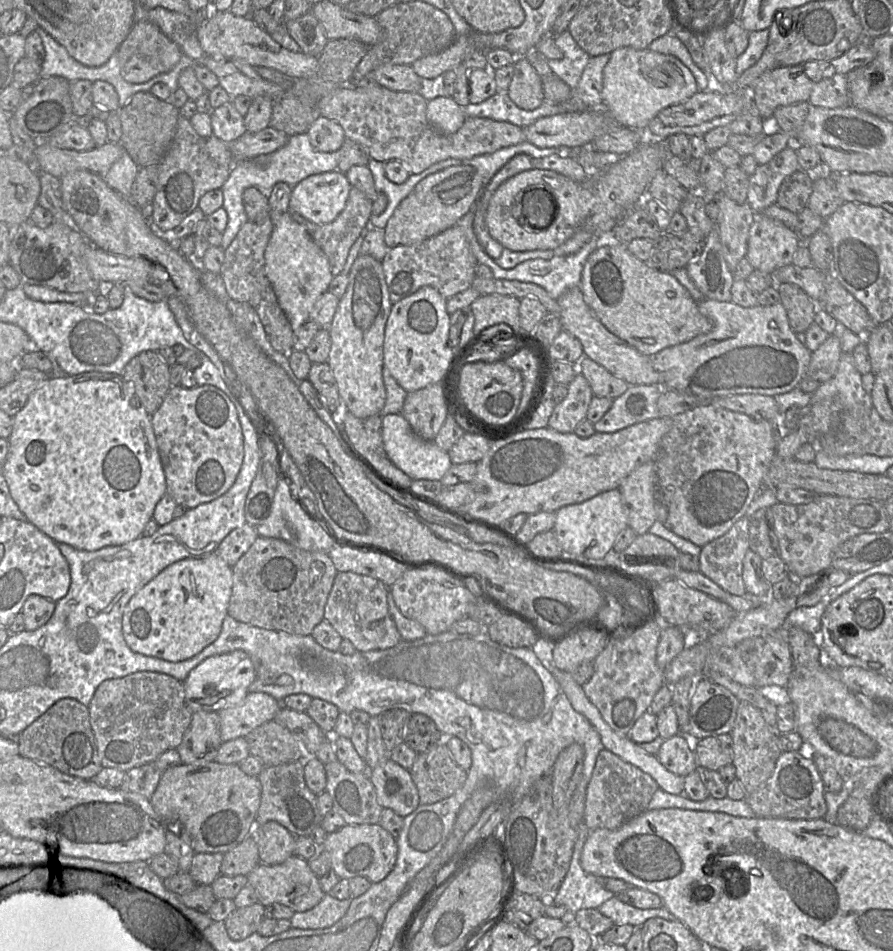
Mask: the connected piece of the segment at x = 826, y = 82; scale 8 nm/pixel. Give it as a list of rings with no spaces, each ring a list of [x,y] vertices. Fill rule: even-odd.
[[[835,74],[814,83],[808,103],[815,107],[831,109],[850,105],[846,75]]]

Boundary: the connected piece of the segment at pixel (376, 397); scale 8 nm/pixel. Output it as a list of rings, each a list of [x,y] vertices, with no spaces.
[[[359,255],[354,261],[348,277],[349,283],[346,292],[339,299],[333,320],[327,328],[331,339],[327,364],[336,381],[343,410],[347,410],[357,418],[364,419],[379,415],[386,401],[386,391],[382,378],[383,343],[385,326],[391,312],[392,303],[389,298],[382,262],[369,255]]]

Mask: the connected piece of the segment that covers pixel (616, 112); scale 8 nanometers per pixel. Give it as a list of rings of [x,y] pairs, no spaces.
[[[622,47],[610,53],[603,70],[603,106],[621,126],[645,130],[649,122],[663,109],[681,104],[699,92],[691,71],[676,57]]]

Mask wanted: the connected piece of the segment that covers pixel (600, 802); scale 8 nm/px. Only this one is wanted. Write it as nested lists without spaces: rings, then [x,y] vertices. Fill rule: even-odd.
[[[604,748],[597,756],[587,785],[584,823],[590,831],[598,828],[616,829],[644,812],[658,788],[649,774]]]

